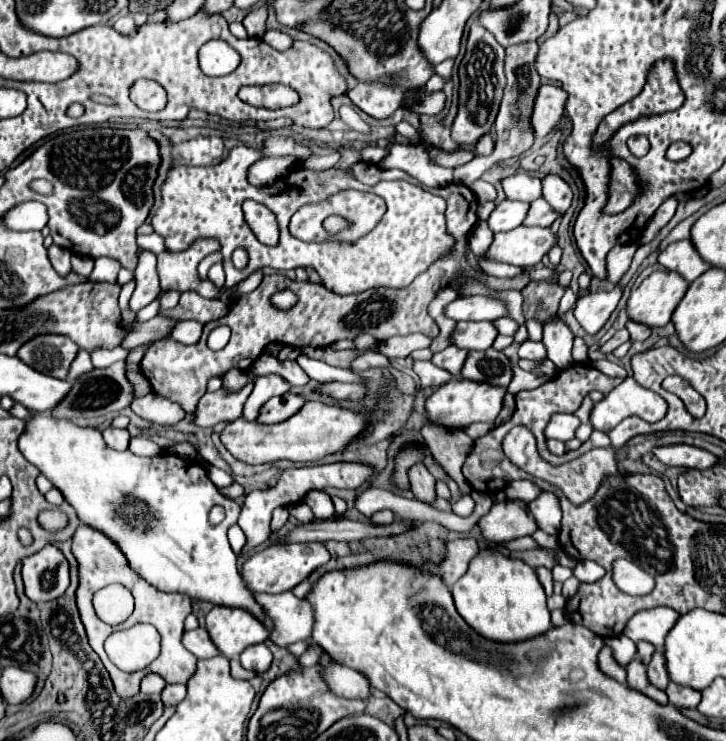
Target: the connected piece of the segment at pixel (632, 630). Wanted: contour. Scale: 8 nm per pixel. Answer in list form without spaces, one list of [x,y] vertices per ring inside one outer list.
[[[657,606],[651,610],[645,610],[645,614],[635,614],[627,626],[625,626],[625,634],[633,640],[645,640],[651,642],[653,646],[663,646],[665,636],[669,634],[669,630],[675,626],[679,618],[679,612],[675,612],[669,606]]]

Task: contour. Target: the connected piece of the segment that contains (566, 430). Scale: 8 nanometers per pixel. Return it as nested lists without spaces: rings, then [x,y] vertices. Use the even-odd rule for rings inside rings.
[[[553,414],[547,428],[545,428],[545,438],[551,440],[561,440],[567,442],[575,436],[575,428],[579,426],[579,418],[575,414]]]

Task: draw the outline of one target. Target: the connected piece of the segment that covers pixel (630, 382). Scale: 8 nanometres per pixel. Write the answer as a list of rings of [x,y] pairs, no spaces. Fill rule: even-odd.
[[[627,376],[615,390],[593,406],[589,420],[595,430],[609,432],[623,418],[633,414],[647,422],[657,422],[665,416],[667,408],[667,402],[659,394],[639,386],[635,378]]]

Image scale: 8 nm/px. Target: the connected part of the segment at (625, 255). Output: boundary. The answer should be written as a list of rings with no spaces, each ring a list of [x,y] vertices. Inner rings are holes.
[[[625,244],[625,246],[615,246],[609,256],[607,256],[607,280],[617,284],[629,270],[633,254],[637,250],[637,244]]]

